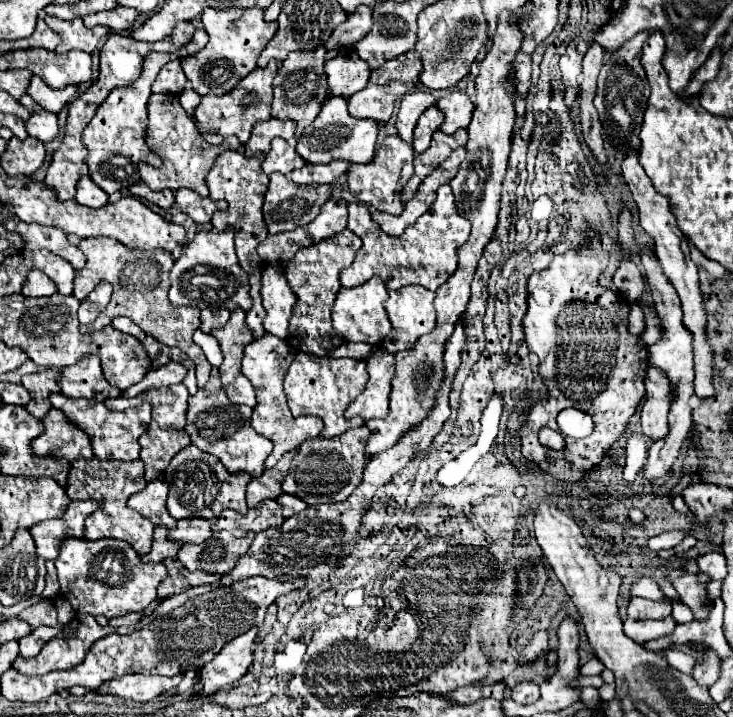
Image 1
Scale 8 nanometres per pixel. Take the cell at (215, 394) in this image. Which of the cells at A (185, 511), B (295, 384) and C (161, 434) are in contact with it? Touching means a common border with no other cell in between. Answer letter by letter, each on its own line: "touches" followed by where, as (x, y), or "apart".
A: touches (221, 461)
B: apart
C: touches (186, 421)

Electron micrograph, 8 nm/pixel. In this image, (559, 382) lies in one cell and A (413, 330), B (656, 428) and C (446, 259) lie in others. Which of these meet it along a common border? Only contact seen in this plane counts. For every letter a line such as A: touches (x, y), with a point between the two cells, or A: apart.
A: apart
B: touches (644, 382)
C: apart

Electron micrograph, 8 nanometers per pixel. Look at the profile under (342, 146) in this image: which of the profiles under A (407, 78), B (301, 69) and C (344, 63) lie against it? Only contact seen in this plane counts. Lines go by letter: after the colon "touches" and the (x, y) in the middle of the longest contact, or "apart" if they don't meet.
A: touches (358, 117)
B: touches (315, 117)
C: touches (339, 95)

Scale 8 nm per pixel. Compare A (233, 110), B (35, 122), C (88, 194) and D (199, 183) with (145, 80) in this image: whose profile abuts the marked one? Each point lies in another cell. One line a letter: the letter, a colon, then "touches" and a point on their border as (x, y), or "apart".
A: apart
B: apart
C: touches (98, 185)
D: touches (148, 144)

